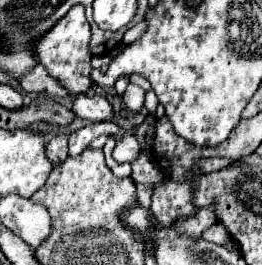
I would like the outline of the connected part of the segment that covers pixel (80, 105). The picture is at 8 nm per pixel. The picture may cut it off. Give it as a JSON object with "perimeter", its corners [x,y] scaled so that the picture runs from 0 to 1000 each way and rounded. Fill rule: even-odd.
{"perimeter":[[[298,358],[275,396],[275,419],[344,464],[435,457],[435,411],[427,411],[420,381],[389,358],[359,358],[359,366]]]}

